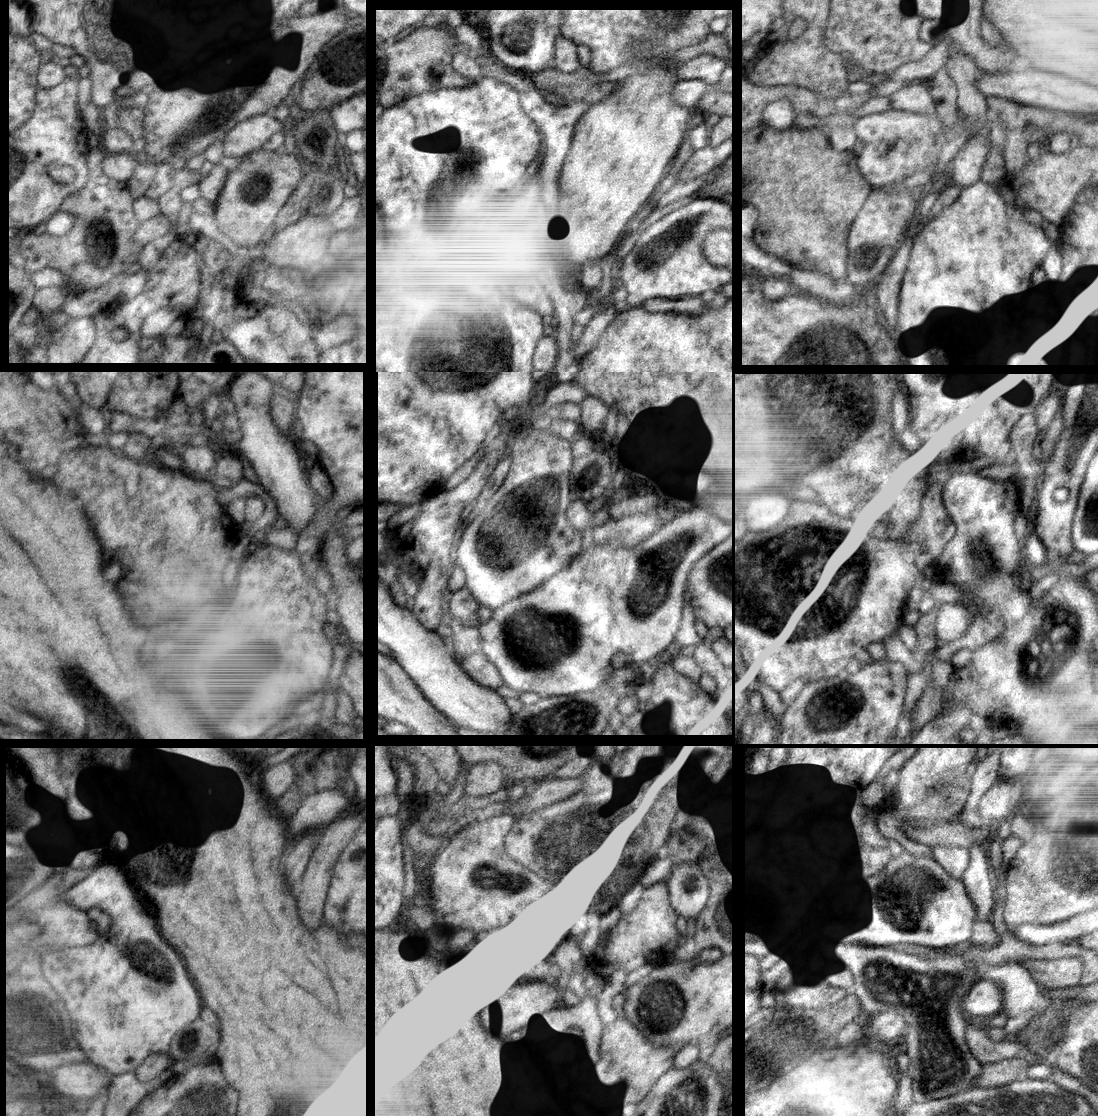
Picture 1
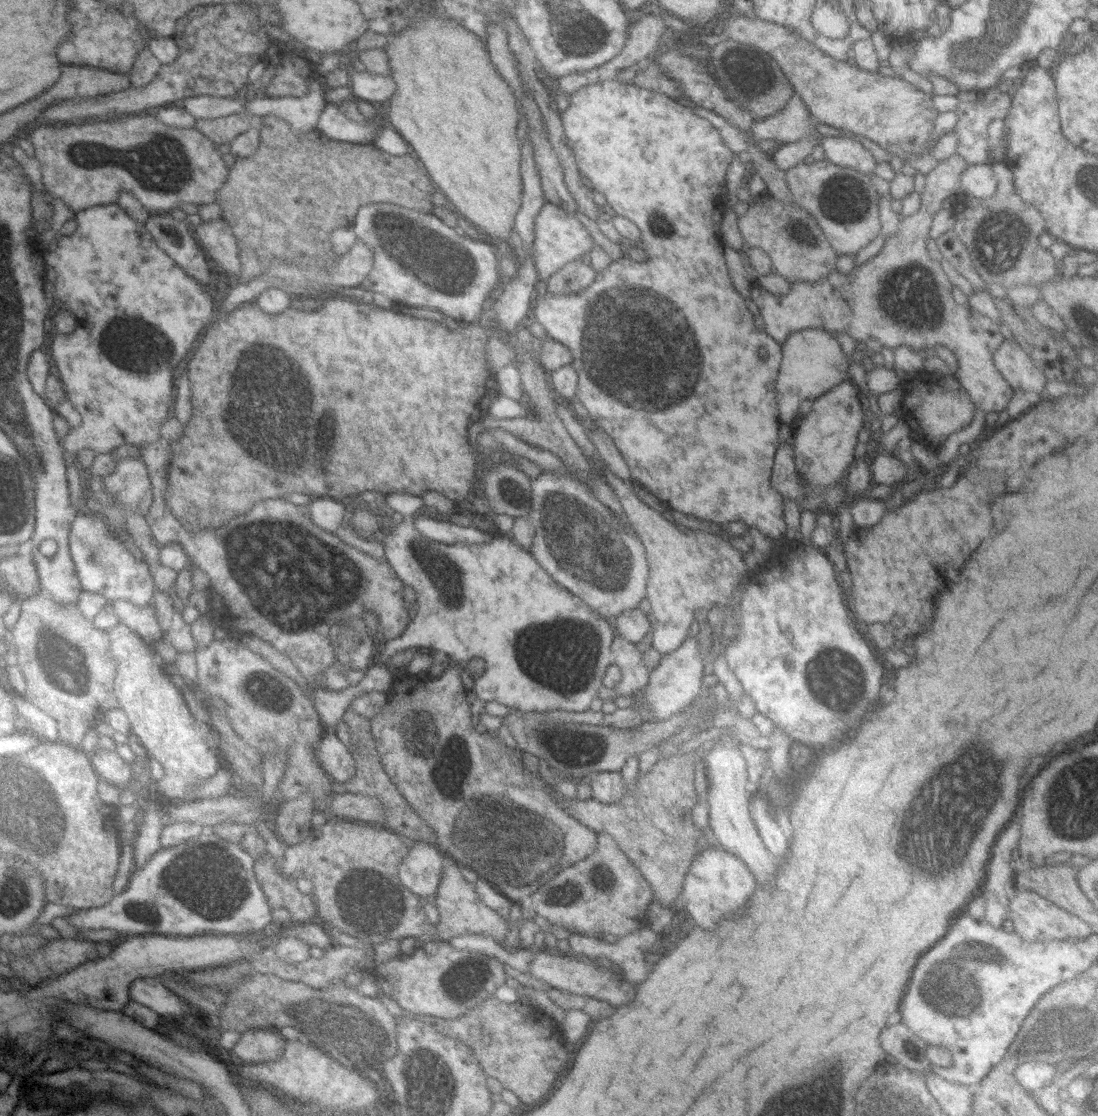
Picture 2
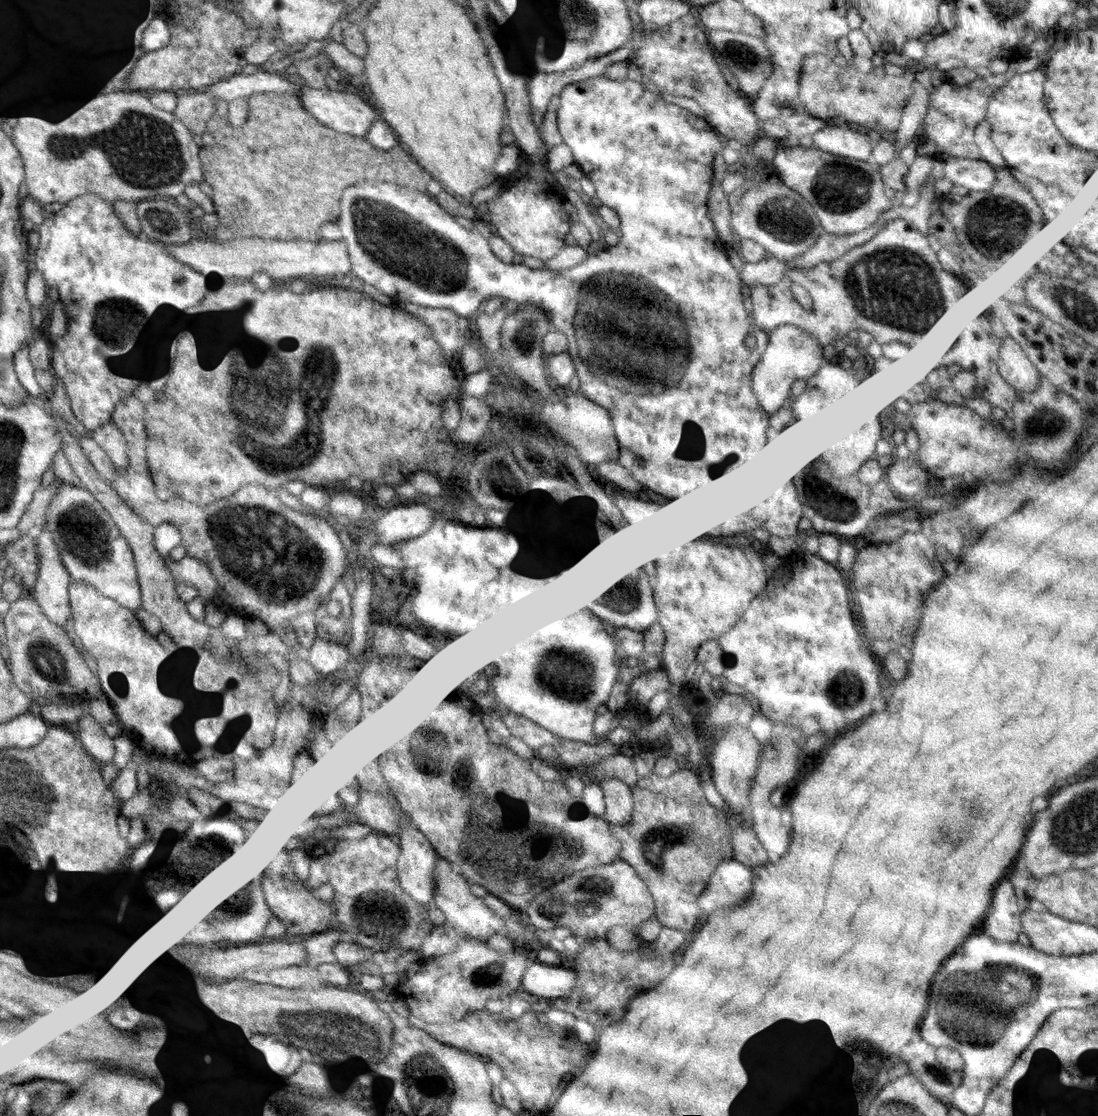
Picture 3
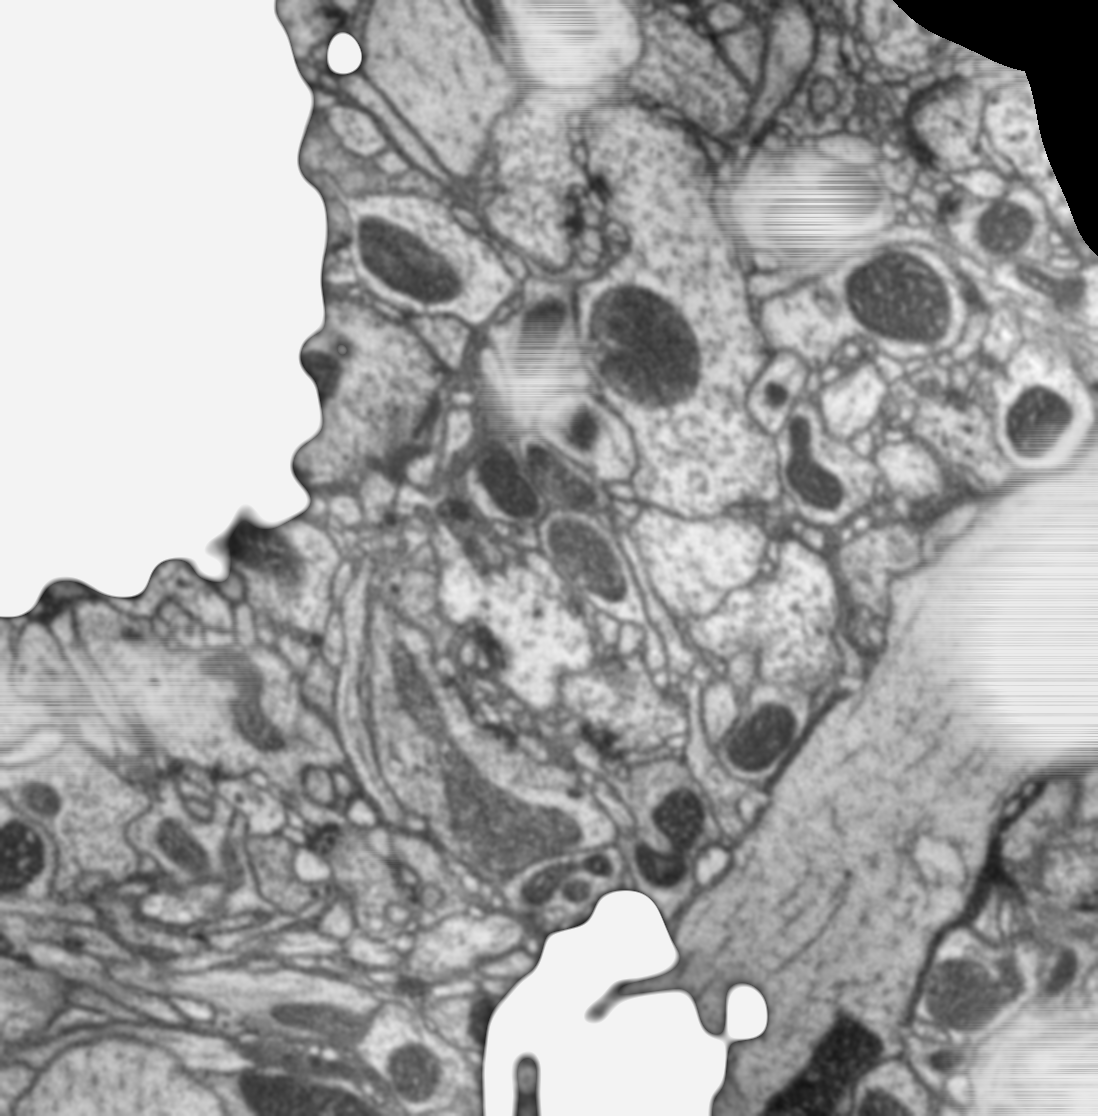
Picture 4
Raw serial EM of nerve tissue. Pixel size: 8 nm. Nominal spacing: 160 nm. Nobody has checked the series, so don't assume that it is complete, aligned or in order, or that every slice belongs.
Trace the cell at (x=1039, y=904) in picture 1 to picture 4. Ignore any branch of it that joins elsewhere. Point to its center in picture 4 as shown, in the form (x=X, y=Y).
(x=82, y=802)

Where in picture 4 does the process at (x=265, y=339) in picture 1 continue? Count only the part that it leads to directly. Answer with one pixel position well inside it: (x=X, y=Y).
(x=770, y=400)

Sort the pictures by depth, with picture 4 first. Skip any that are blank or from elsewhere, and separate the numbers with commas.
4, 3, 2, 1

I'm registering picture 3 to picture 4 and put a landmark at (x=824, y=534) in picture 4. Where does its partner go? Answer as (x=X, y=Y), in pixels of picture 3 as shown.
(x=836, y=549)

